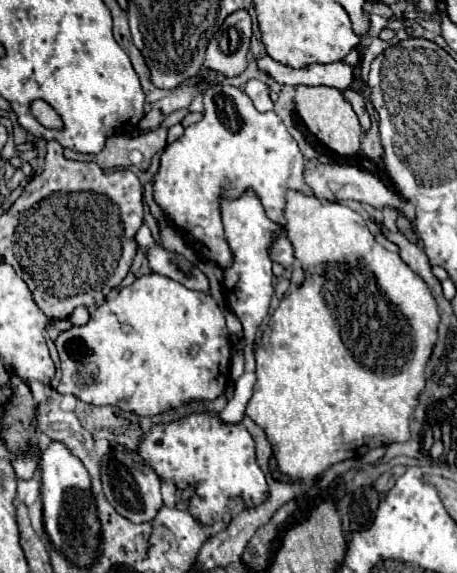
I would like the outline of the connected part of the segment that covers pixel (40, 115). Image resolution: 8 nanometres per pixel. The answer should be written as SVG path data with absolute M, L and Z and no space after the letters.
M35 100L35 102L31 104L31 110L33 110L33 116L35 116L45 128L53 128L53 130L63 128L63 120L59 118L59 114L57 114L47 102Z

